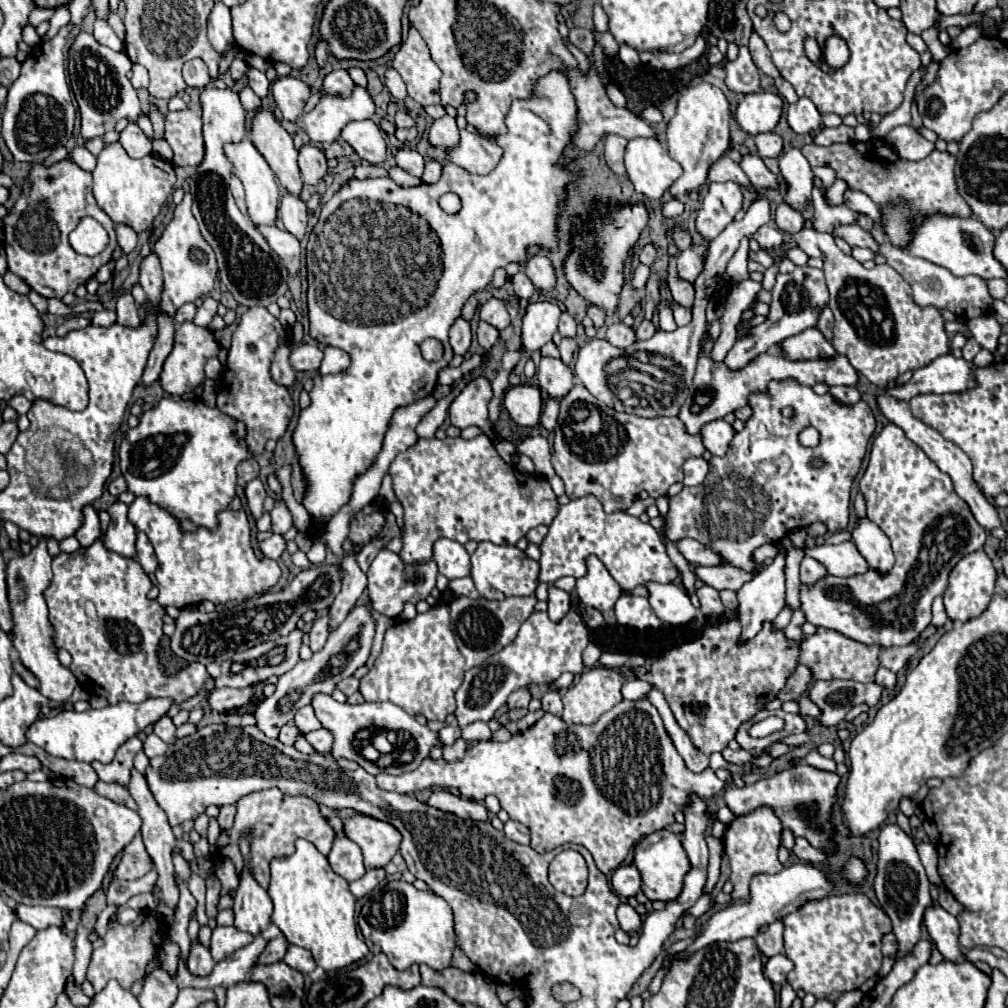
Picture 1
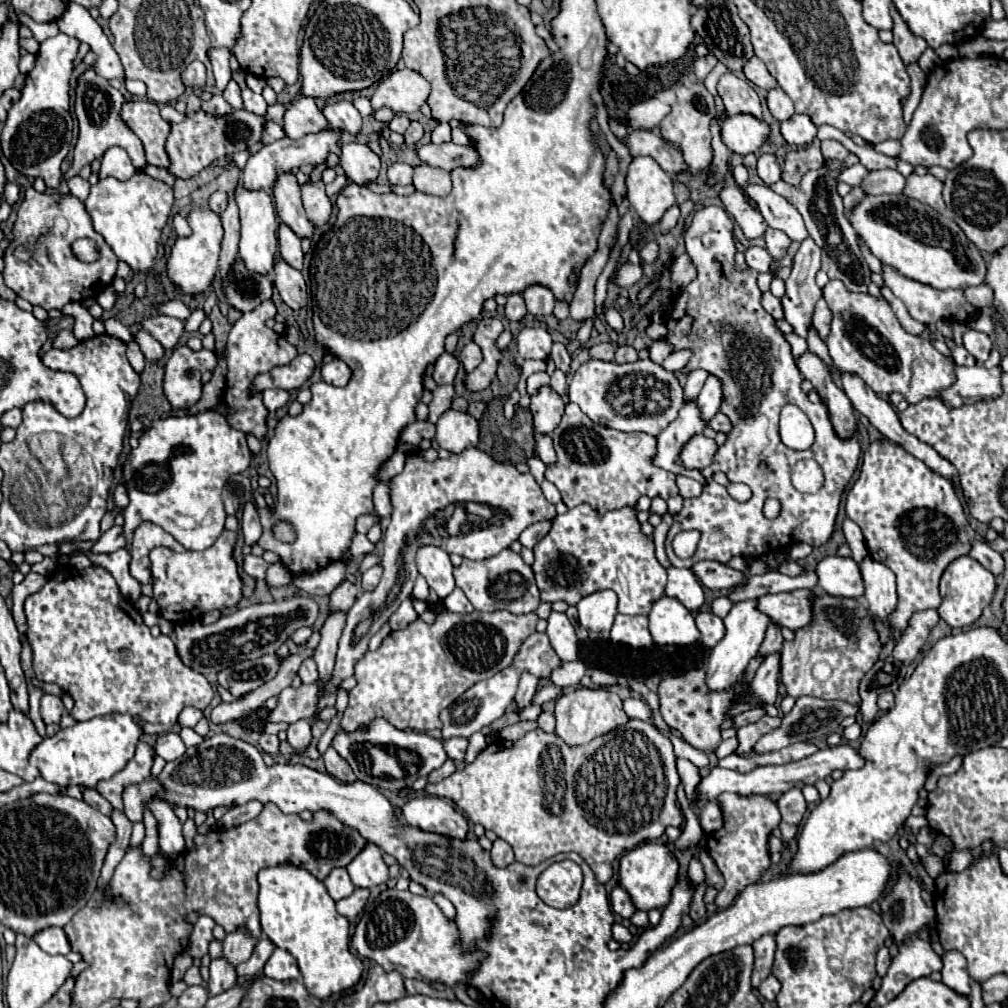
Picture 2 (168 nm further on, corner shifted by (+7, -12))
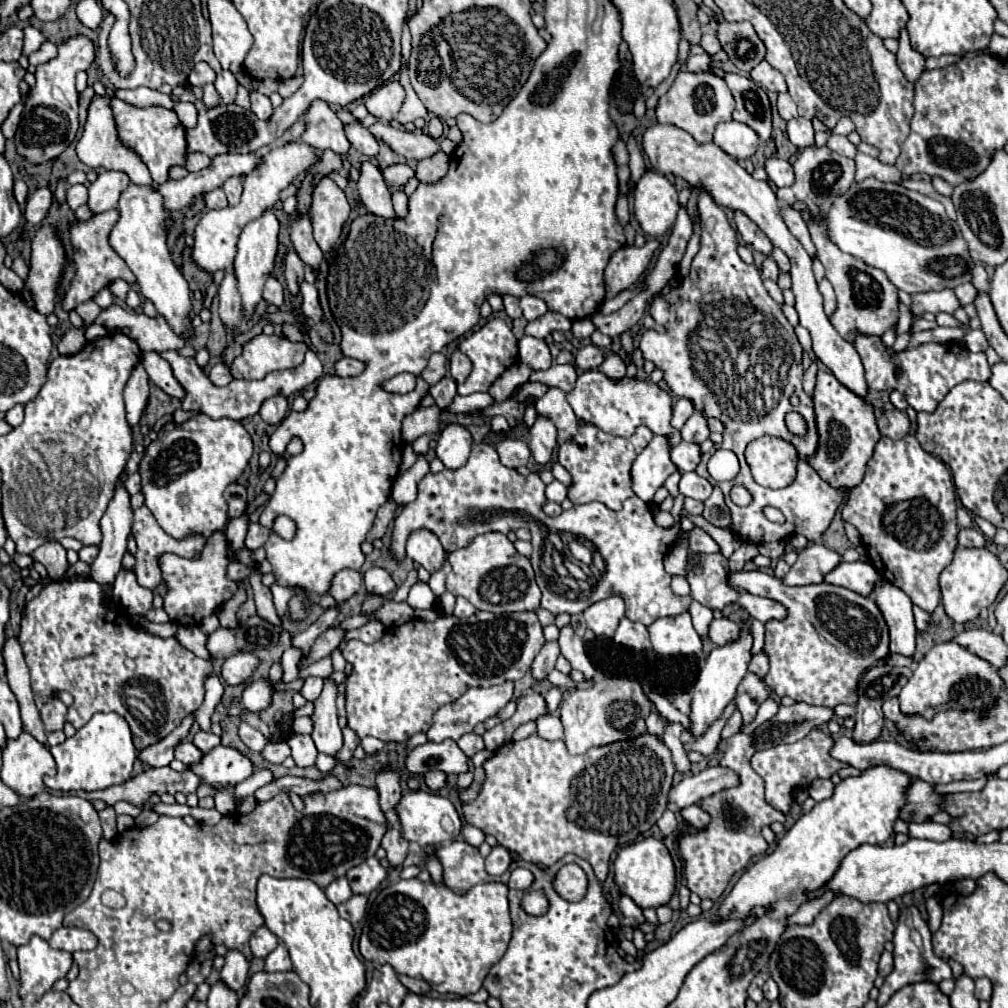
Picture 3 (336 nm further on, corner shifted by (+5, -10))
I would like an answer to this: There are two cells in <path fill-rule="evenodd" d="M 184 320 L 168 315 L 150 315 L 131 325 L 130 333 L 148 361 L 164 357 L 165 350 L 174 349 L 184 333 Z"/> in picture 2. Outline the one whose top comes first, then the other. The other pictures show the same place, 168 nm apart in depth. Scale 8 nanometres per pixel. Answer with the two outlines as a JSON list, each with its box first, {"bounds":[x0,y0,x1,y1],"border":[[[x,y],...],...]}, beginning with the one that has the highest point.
[{"bounds":[130,315,184,350],"border":[[[150,315],[131,325],[130,333],[135,336],[139,329],[145,329],[164,350],[174,349],[184,333],[184,320],[168,315]]]},{"bounds":[133,329,165,361],"border":[[[139,329],[133,338],[139,344],[146,360],[157,361],[164,357],[165,350],[161,343],[157,342],[157,339],[154,339],[145,329]]]}]

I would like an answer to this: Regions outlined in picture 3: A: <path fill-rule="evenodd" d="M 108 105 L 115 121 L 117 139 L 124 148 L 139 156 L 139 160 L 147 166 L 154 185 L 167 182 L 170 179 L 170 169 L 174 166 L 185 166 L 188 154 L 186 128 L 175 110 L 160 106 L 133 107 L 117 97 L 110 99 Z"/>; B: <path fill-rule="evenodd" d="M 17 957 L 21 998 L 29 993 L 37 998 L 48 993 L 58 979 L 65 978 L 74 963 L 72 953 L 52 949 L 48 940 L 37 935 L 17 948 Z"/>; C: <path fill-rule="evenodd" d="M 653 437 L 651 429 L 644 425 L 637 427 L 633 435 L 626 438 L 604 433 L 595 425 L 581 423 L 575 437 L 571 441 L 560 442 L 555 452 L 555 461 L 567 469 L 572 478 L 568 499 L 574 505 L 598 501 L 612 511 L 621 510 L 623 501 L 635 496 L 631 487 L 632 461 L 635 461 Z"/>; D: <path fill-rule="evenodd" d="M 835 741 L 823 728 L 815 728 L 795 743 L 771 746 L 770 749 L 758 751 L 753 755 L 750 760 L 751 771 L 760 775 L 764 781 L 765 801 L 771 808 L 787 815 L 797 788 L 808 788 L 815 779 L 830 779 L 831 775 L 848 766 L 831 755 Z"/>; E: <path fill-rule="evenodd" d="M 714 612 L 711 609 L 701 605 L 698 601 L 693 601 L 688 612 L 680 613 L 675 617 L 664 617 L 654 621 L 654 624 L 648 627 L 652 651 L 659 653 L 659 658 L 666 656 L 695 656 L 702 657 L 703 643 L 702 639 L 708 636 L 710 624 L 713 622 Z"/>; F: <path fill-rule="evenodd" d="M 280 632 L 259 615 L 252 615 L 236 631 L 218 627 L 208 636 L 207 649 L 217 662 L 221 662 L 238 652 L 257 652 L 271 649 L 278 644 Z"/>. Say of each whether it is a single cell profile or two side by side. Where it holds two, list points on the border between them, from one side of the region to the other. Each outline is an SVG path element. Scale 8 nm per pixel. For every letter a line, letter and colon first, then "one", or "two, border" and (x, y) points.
A: one
B: one
C: one
D: one
E: two, border (688, 611), (693, 628), (702, 638)
F: one

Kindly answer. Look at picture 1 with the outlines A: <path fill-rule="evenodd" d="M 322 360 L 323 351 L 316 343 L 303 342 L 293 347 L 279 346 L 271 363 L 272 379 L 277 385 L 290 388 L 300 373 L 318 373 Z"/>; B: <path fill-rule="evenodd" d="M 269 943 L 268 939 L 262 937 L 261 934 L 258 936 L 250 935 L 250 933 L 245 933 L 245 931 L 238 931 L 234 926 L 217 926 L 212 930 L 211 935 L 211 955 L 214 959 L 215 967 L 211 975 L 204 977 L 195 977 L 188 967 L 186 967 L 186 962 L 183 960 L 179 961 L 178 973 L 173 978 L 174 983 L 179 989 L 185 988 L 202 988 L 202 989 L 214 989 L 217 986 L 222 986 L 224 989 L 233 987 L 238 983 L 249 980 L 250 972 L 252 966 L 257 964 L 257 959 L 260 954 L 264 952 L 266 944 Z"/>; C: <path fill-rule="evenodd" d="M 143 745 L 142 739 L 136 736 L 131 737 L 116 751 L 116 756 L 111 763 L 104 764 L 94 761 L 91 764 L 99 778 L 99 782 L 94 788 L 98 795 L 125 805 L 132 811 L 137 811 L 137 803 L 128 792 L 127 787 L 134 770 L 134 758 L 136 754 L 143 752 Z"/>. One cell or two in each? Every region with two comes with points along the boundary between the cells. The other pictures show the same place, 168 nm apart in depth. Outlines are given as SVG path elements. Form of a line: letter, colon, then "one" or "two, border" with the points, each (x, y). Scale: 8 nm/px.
A: two, border (291, 347), (288, 361), (298, 374)
B: two, border (255, 936), (248, 944), (237, 948), (231, 954), (215, 963)
C: two, border (99, 781), (116, 782), (126, 788)

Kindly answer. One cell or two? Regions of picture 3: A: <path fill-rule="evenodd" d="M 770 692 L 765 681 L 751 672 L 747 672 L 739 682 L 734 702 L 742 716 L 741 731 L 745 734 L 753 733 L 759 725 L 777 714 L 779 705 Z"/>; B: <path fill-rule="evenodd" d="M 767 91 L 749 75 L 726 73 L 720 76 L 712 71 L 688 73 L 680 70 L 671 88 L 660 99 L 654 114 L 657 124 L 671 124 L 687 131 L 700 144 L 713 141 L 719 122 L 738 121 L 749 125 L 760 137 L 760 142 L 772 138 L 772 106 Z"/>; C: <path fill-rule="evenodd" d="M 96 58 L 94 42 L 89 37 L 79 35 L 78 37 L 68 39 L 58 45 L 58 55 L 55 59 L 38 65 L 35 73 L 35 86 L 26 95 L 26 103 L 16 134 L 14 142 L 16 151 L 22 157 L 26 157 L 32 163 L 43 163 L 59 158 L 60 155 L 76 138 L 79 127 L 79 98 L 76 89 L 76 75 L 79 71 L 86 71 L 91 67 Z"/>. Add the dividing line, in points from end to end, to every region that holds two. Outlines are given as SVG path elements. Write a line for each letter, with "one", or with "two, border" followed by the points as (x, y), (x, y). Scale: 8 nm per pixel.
A: two, border (769, 695), (758, 706), (754, 717), (747, 724), (743, 725)
B: two, border (724, 76), (723, 79), (734, 101), (734, 108), (731, 114), (732, 119)
C: one

